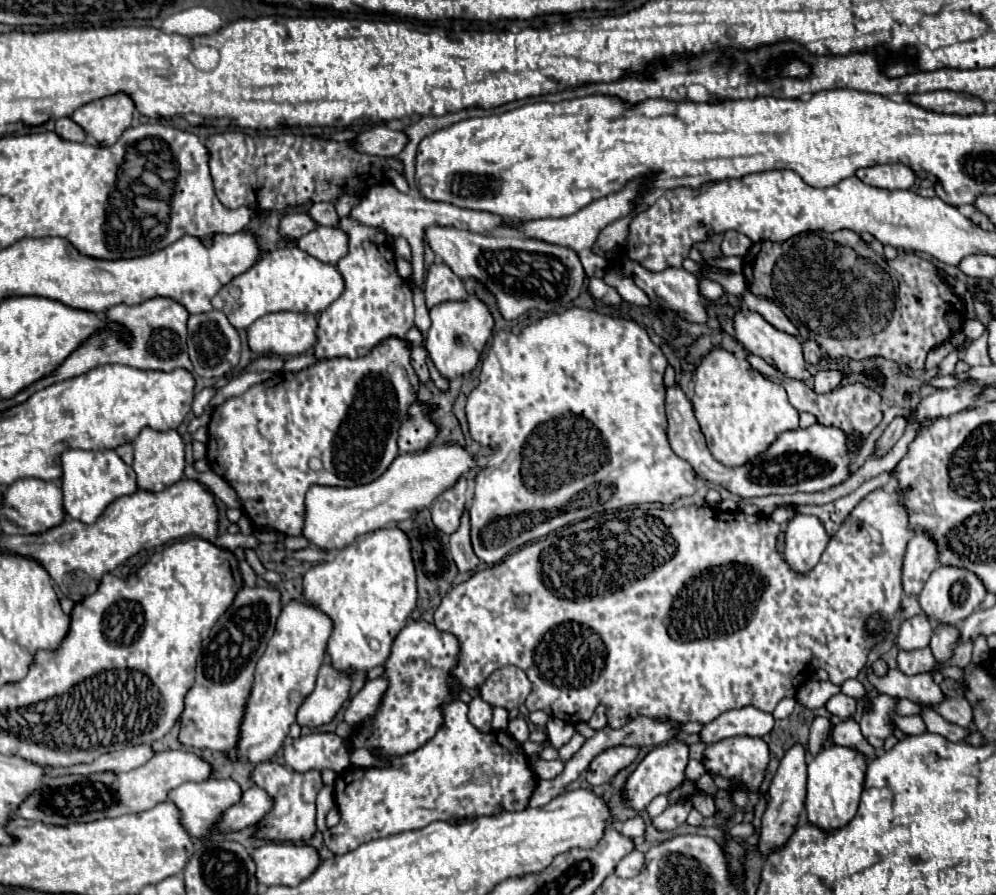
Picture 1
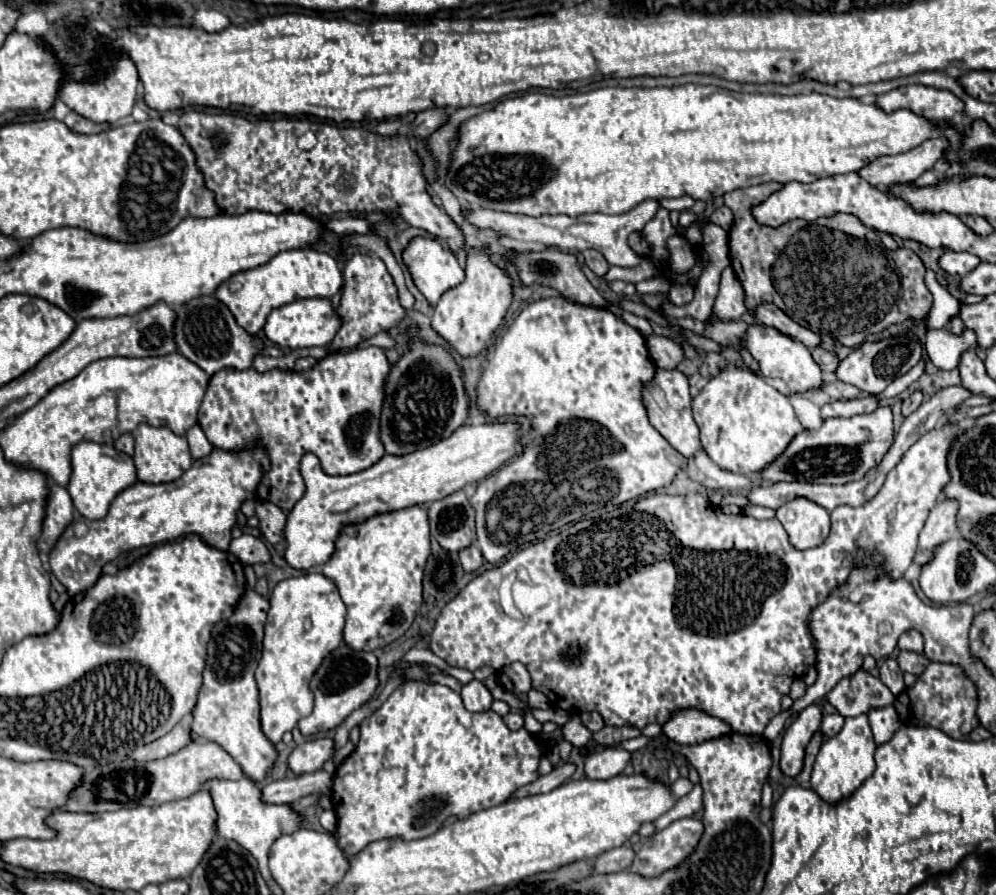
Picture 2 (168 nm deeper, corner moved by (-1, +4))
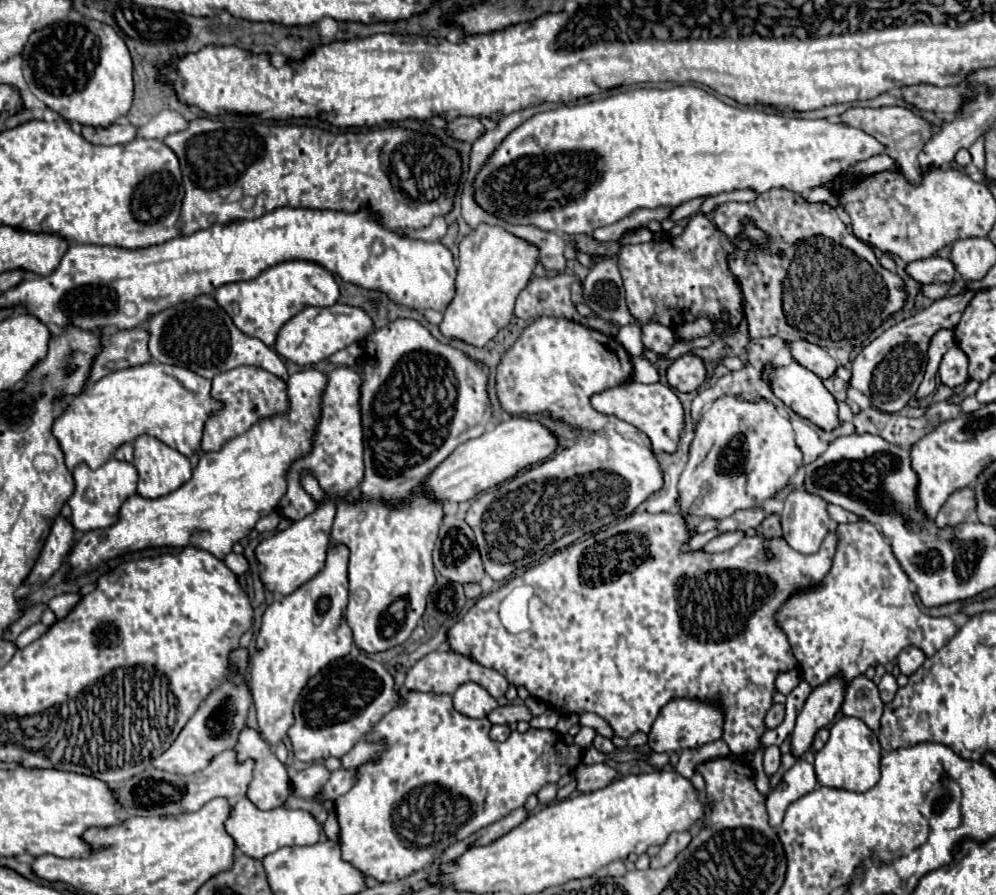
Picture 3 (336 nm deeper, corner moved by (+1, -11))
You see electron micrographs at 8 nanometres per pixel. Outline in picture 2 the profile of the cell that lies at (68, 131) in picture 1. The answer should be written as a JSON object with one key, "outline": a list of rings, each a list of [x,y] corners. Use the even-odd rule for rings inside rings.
{"outline":[[[73,111],[63,119],[63,123],[69,129],[73,129],[77,133],[85,133],[85,135],[89,135],[89,133],[101,133],[101,131],[107,131],[111,127],[109,123],[93,123],[93,121],[89,121],[89,119],[81,117],[79,113],[73,113]]]}

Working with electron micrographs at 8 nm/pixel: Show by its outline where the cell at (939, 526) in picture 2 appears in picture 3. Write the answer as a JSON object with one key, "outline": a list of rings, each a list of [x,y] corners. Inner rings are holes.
{"outline":[[[967,486],[963,490],[957,490],[939,510],[935,526],[937,528],[953,528],[959,524],[965,524],[973,518],[973,490]]]}

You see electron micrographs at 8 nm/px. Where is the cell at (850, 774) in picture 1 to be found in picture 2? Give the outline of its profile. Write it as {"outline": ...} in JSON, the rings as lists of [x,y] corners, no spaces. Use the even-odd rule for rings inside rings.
{"outline":[[[867,715],[845,717],[843,729],[835,737],[825,739],[819,749],[819,755],[813,765],[813,773],[811,773],[811,789],[815,789],[821,795],[821,799],[825,799],[829,803],[849,797],[867,777],[873,775],[875,749],[877,749],[877,745],[873,741],[873,733],[871,733]]]}

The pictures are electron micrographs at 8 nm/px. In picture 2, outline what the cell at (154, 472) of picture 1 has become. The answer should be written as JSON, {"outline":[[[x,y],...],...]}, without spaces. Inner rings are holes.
{"outline":[[[147,423],[139,425],[133,431],[135,437],[135,467],[137,467],[137,479],[143,483],[169,483],[179,479],[189,467],[191,467],[191,455],[187,447],[187,439],[181,435],[175,435],[169,427],[151,427]]]}

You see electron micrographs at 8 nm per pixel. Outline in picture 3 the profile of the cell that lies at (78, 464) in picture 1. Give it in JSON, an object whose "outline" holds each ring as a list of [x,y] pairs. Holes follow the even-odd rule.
{"outline":[[[115,458],[107,460],[103,466],[97,470],[91,470],[87,464],[79,464],[73,470],[73,480],[75,480],[75,492],[69,498],[71,506],[71,522],[77,530],[89,532],[97,528],[109,528],[117,522],[117,512],[119,506],[135,494],[137,490],[137,470],[129,462],[119,462]]]}

